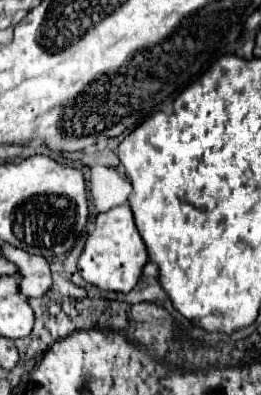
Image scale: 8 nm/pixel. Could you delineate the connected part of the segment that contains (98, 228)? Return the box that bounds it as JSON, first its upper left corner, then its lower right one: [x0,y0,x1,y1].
[77,204,149,292]

